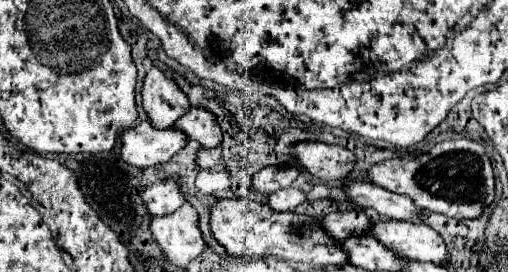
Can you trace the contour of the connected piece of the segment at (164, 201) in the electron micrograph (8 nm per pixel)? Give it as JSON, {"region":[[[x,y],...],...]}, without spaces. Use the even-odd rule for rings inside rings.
{"region":[[[176,178],[158,180],[142,192],[142,200],[150,216],[166,216],[184,204],[184,192]]]}

